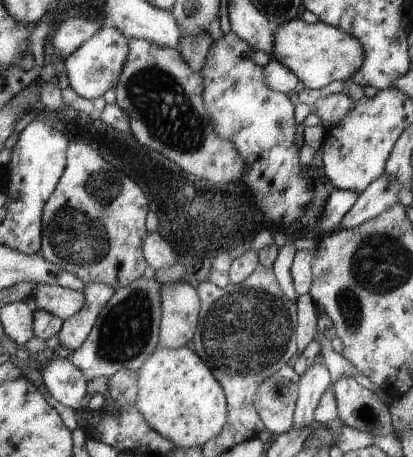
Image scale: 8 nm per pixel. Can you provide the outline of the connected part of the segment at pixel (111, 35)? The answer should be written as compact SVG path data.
M110 24L103 25L90 40L63 59L68 86L88 100L101 98L106 91L118 84L123 64L126 63L127 52L130 51L129 41L130 38L125 37L117 28Z

